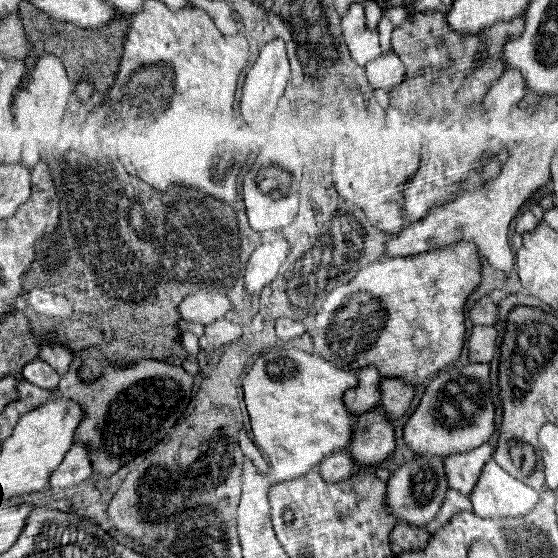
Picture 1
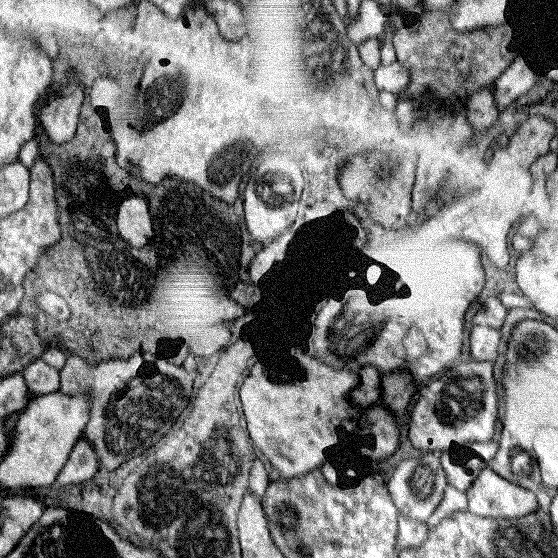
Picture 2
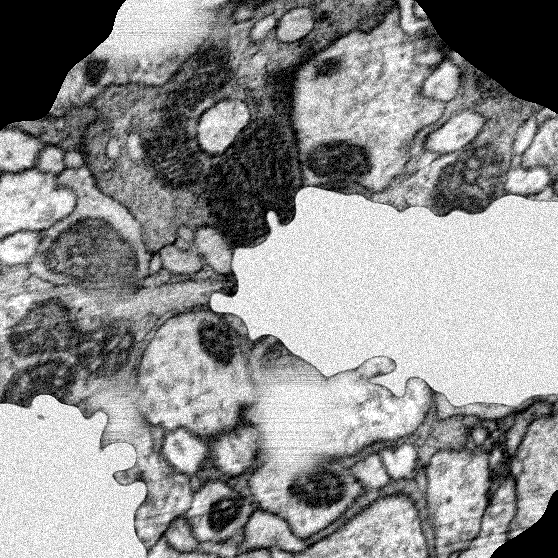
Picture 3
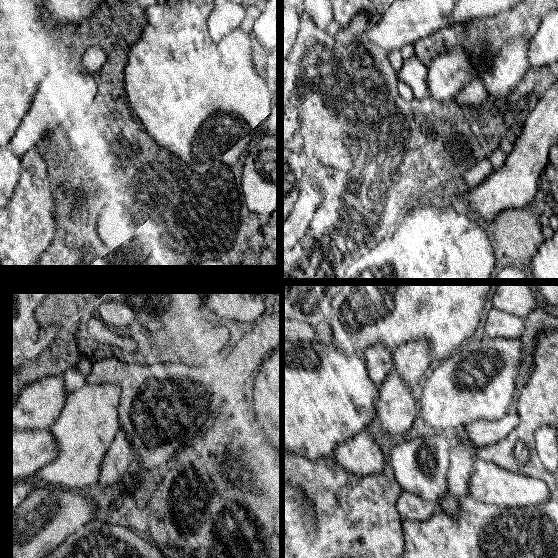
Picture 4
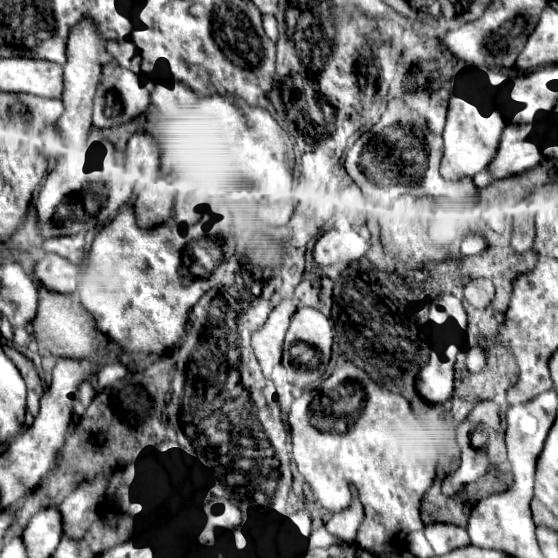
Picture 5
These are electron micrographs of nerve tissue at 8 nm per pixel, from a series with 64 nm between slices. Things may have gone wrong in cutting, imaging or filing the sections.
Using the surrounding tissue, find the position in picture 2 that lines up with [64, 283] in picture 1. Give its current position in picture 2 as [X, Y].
[61, 286]

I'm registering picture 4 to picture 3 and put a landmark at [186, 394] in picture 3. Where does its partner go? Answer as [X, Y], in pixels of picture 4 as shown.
[312, 414]

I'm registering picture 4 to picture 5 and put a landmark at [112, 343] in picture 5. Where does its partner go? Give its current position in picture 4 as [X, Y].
[470, 214]

